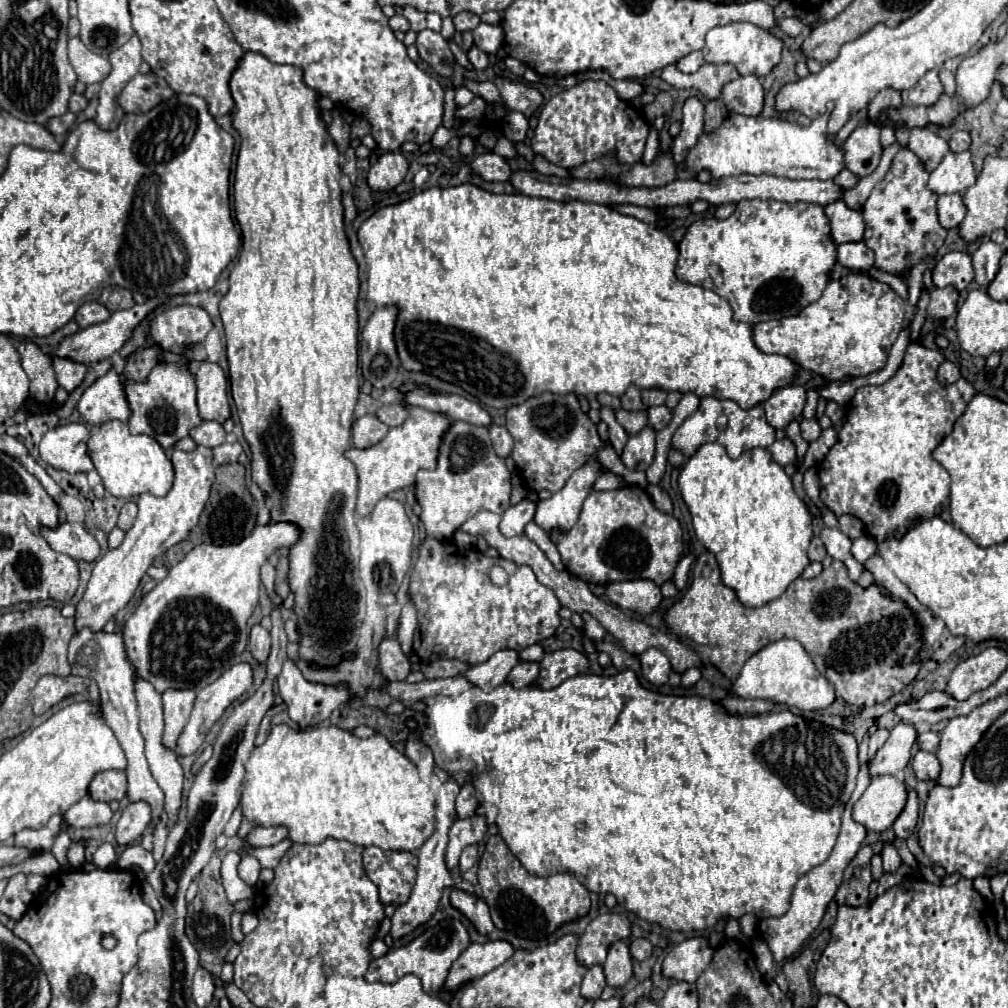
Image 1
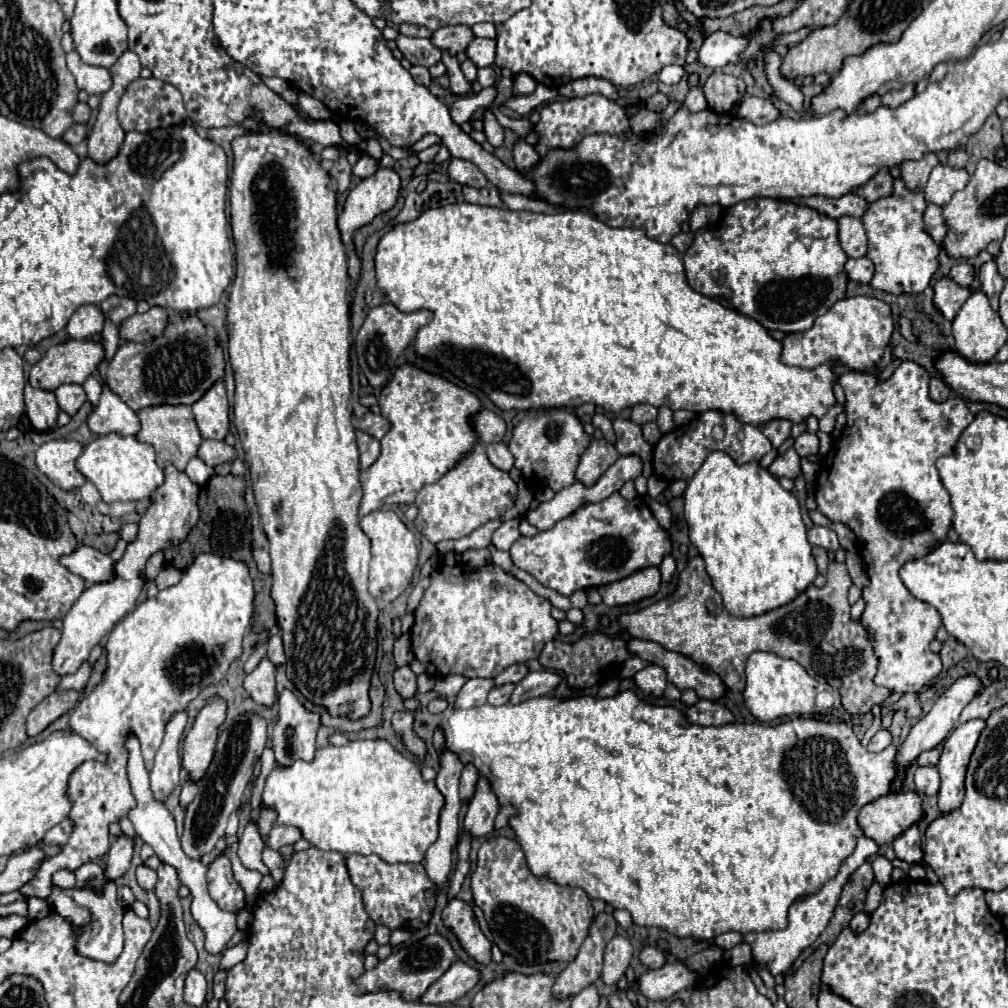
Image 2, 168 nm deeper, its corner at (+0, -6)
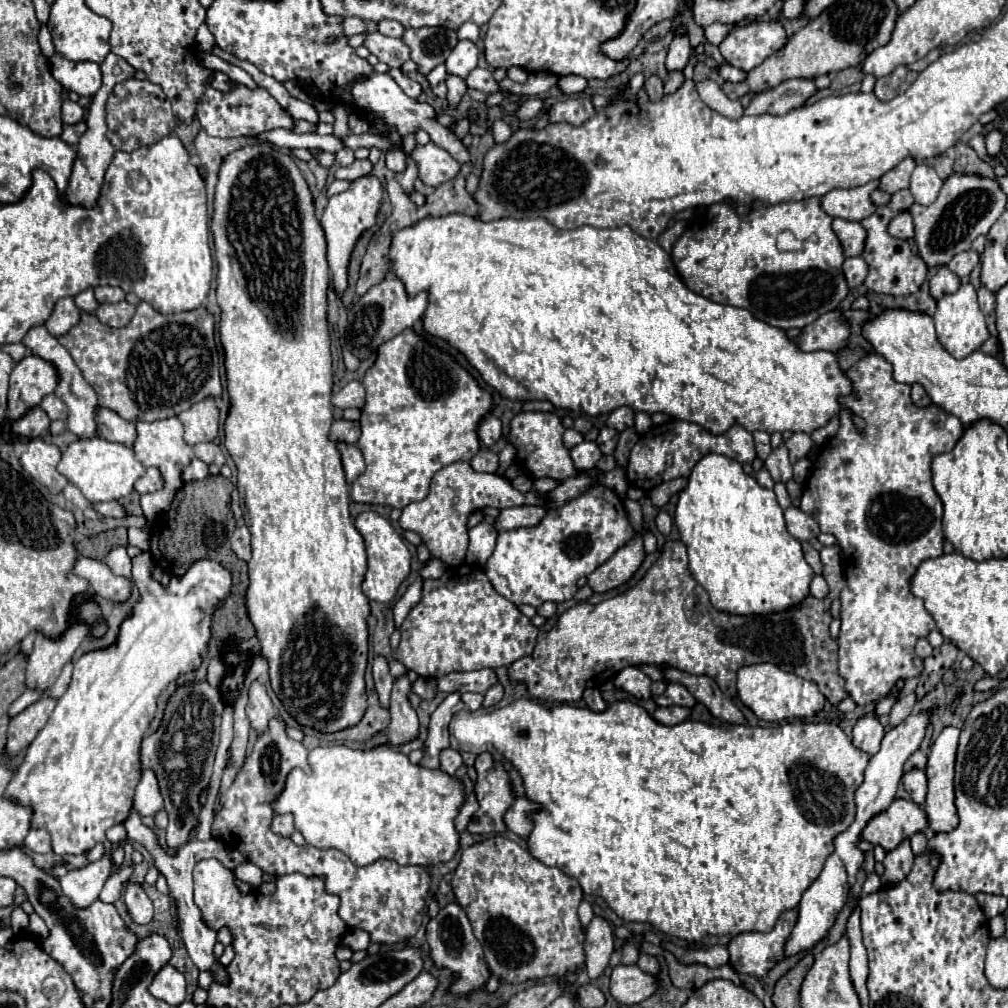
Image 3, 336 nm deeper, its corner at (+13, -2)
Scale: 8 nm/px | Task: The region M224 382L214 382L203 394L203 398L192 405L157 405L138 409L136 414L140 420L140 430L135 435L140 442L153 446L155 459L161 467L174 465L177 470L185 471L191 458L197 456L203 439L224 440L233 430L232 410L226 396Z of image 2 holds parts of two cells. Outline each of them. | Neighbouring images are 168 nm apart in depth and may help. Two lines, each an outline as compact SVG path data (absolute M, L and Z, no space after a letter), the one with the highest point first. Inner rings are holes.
M214 382L203 398L191 405L203 439L224 440L233 430L232 410L226 396L224 382Z
M191 405L145 406L138 409L136 414L141 427L135 437L138 441L153 446L157 464L161 467L174 465L177 470L185 471L189 460L197 456L197 450L203 441Z

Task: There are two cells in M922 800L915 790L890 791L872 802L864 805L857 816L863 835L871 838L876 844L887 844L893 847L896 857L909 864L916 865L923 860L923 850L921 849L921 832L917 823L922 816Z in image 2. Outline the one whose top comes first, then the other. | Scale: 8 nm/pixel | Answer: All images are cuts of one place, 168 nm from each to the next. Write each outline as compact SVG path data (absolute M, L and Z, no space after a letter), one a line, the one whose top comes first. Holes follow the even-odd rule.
M915 790L890 791L864 805L857 816L863 835L876 844L892 846L893 840L922 816L922 800Z
M912 824L900 836L896 837L892 843L896 857L912 865L919 864L923 860L922 839L919 829L917 824Z

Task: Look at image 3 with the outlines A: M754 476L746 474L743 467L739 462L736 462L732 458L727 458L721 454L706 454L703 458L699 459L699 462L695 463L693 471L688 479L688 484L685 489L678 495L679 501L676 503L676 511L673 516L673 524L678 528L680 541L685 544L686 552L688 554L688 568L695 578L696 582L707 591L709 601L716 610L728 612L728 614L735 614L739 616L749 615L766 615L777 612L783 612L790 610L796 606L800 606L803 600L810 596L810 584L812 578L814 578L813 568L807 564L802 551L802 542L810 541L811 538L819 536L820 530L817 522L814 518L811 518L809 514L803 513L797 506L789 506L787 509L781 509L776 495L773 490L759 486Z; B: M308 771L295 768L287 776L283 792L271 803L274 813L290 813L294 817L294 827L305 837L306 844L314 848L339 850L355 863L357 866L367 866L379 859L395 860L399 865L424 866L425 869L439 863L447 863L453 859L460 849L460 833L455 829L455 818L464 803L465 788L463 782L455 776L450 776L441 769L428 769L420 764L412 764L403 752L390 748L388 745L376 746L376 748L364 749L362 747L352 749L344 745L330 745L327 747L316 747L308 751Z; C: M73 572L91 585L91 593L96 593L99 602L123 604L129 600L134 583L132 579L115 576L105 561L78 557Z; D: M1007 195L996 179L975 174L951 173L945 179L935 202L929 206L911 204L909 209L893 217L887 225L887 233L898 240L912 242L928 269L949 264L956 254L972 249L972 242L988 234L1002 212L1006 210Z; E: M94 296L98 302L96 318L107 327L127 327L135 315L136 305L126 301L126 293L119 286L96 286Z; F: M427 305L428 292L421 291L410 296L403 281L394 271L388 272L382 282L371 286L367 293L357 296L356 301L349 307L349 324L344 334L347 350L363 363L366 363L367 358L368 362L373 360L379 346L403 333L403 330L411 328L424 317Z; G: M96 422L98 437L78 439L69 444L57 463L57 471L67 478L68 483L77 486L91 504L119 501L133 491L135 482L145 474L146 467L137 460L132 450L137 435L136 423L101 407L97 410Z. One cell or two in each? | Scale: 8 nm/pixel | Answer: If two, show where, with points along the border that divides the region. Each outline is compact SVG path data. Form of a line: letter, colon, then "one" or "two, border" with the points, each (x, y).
A: two, border (783, 510), (782, 514), (786, 529), (801, 543)
B: one
C: one
D: two, border (907, 211), (913, 223), (912, 241)
E: two, border (125, 300), (111, 302), (98, 303)
F: one
G: two, border (98, 437), (123, 443), (131, 448)

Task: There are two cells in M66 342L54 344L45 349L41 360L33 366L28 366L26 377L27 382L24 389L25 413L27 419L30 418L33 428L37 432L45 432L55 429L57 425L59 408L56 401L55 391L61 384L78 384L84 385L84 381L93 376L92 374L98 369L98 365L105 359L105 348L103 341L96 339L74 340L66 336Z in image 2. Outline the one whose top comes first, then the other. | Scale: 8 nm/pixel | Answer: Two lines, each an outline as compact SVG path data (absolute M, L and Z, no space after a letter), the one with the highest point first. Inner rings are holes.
M66 336L66 342L54 344L45 349L41 360L33 366L28 366L26 377L27 381L34 387L43 390L56 391L61 384L78 384L84 385L84 381L93 376L92 374L98 369L98 365L105 359L105 348L103 341L96 339L74 340Z
M27 381L24 389L25 413L27 419L30 418L33 428L37 432L45 432L50 429L55 429L57 425L59 408L56 401L55 391L43 390L39 387L34 387Z

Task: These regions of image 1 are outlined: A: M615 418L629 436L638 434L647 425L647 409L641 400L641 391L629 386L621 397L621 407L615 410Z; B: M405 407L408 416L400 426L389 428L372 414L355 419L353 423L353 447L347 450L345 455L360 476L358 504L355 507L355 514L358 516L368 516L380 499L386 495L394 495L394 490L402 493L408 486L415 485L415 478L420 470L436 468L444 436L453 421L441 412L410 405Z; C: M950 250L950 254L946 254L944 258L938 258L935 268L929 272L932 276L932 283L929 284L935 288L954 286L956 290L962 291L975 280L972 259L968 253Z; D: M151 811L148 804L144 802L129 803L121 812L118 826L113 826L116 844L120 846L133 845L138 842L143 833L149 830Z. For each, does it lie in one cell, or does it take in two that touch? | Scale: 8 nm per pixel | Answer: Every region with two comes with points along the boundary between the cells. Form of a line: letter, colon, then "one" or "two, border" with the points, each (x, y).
A: two, border (621, 406), (623, 409), (631, 411), (646, 411)
B: two, border (389, 428), (385, 435), (375, 444), (365, 448), (353, 447)
C: one
D: one

